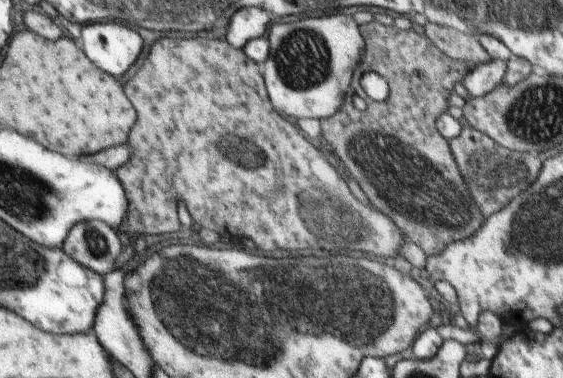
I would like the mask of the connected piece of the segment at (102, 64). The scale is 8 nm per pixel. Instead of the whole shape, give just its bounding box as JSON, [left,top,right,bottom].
[81,22,143,78]

